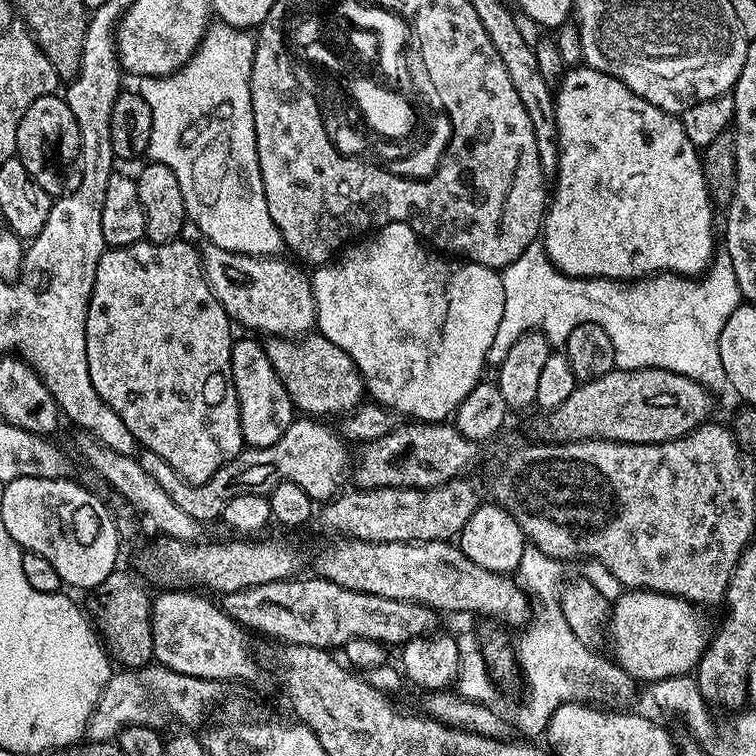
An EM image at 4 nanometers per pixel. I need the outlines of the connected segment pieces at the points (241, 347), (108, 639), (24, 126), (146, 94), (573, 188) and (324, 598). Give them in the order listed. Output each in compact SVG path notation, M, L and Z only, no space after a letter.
M233 339L230 366L234 390L238 394L245 445L265 448L286 434L294 419L294 409L290 394L286 394L286 386L282 386L282 378L274 374L274 366L270 366L270 358L266 358L263 343L256 340Z
M117 570L111 572L103 582L98 582L98 586L87 593L88 608L86 604L86 612L91 619L92 616L96 619L96 621L94 621L95 627L102 637L103 643L106 645L111 659L113 661L118 660L122 663L120 665L125 669L139 670L149 667L154 660L152 657L154 643L153 635L151 634L151 610L153 601L150 599L150 593L148 594L147 590L143 588L145 585L138 579L137 573L135 571L133 572L134 573Z
M53 94L38 98L34 106L30 106L26 114L22 114L22 122L18 122L16 131L16 156L22 162L22 166L30 170L34 182L38 182L38 186L42 186L42 190L46 190L49 196L56 198L62 192L60 172L56 167L63 160L75 161L79 151L78 122L63 95Z
M223 22L213 23L205 31L194 55L177 72L141 79L138 91L142 98L146 98L154 118L147 159L174 170L174 178L178 178L178 186L182 186L182 202L186 202L188 220L196 223L203 239L214 246L222 246L222 250L247 256L275 256L281 251L282 241L278 226L274 226L274 218L270 218L266 206L250 98L255 49L256 38L251 31L231 28Z
M587 66L569 67L560 80L560 87L555 89L554 95L556 97L556 117L558 118L558 142L560 143L560 171L554 177L556 192L554 188L550 196L550 203L544 213L542 229L542 243L553 266L568 276L621 282L635 282L661 272L671 272L689 278L696 278L707 272L718 248L718 232L717 229L716 232L712 229L714 205L706 190L706 178L702 174L700 165L700 152L694 146L694 142L690 142L690 138L686 138L686 130L682 130L679 115L646 102L646 98L634 94L634 90L630 90L618 78L614 78L610 74L602 74Z
M312 574L309 580L300 579L266 582L246 590L225 592L222 609L237 624L264 636L273 636L273 641L329 650L343 649L346 642L361 638L379 640L385 646L402 646L405 641L435 629L432 627L438 619L437 613L425 604L346 590L319 574Z

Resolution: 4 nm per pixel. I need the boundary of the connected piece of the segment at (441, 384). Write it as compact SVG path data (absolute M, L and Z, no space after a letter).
M390 222L386 226L375 229L371 234L349 243L331 262L319 265L311 273L310 279L316 303L316 328L319 335L334 342L334 346L342 346L342 350L350 354L350 358L360 371L360 377L364 379L367 395L375 403L383 404L385 408L395 410L401 417L411 418L416 422L444 422L455 413L462 398L466 398L466 394L470 394L470 390L474 390L474 386L481 383L482 373L488 364L490 342L494 342L498 322L502 322L502 306L506 306L502 275L497 269L461 262L456 258L445 258L431 247L425 246L416 232L410 230L410 226L402 222Z

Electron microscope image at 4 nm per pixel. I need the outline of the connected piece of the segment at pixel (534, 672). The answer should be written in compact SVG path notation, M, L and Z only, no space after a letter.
M527 543L518 569L514 572L516 583L532 601L528 625L514 644L519 671L521 668L530 690L524 704L516 712L516 724L528 738L541 737L547 731L549 720L558 706L592 702L600 690L604 690L604 699L612 698L620 706L628 706L624 704L630 704L636 698L637 681L626 674L613 659L596 656L598 654L585 647L566 623L560 604L562 568L564 566L561 561Z

